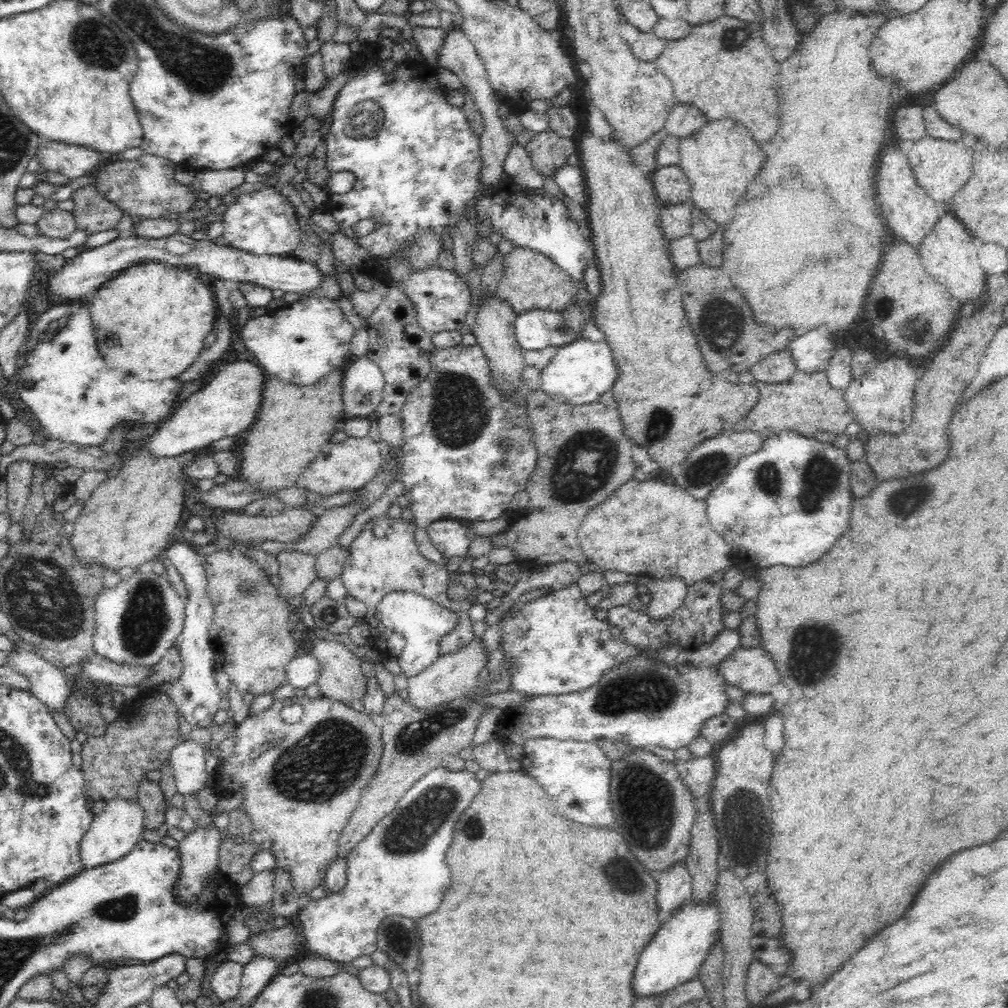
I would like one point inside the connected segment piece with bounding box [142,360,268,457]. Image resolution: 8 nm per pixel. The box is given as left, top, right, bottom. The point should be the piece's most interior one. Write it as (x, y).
(227, 403)

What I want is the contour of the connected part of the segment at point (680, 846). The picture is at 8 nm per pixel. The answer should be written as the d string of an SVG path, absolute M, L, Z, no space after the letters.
M632 748L623 759L611 761L610 793L616 830L624 836L628 849L640 864L650 872L662 872L687 857L696 797L682 782L676 761L663 760L648 750Z

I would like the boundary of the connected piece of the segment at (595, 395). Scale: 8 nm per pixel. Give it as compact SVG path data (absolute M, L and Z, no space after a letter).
M577 339L571 344L558 348L558 352L549 361L548 366L540 372L540 390L547 392L554 400L574 405L592 404L610 391L618 376L618 363L612 355L612 349L605 341L604 344L590 340Z

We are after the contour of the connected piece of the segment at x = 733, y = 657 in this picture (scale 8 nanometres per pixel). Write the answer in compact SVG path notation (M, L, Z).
M761 646L738 647L720 664L719 672L728 684L744 693L768 694L781 682L772 655Z

